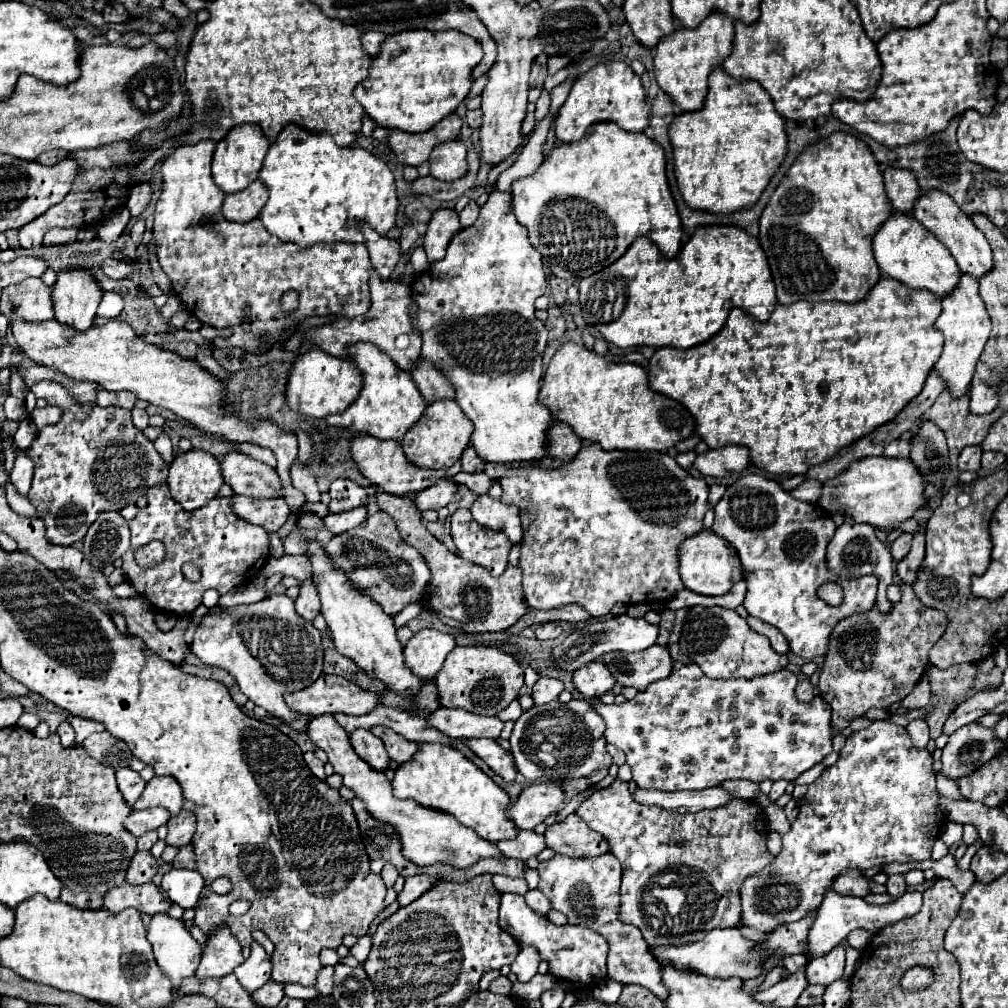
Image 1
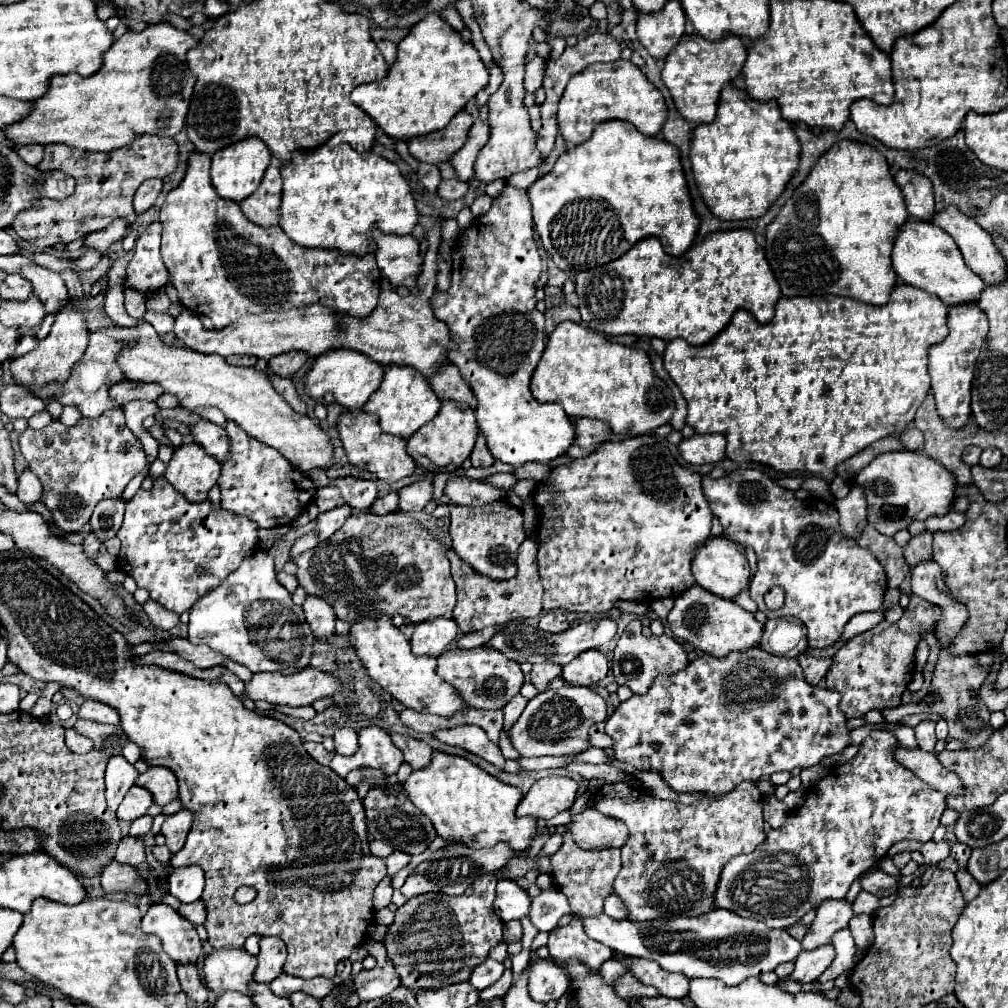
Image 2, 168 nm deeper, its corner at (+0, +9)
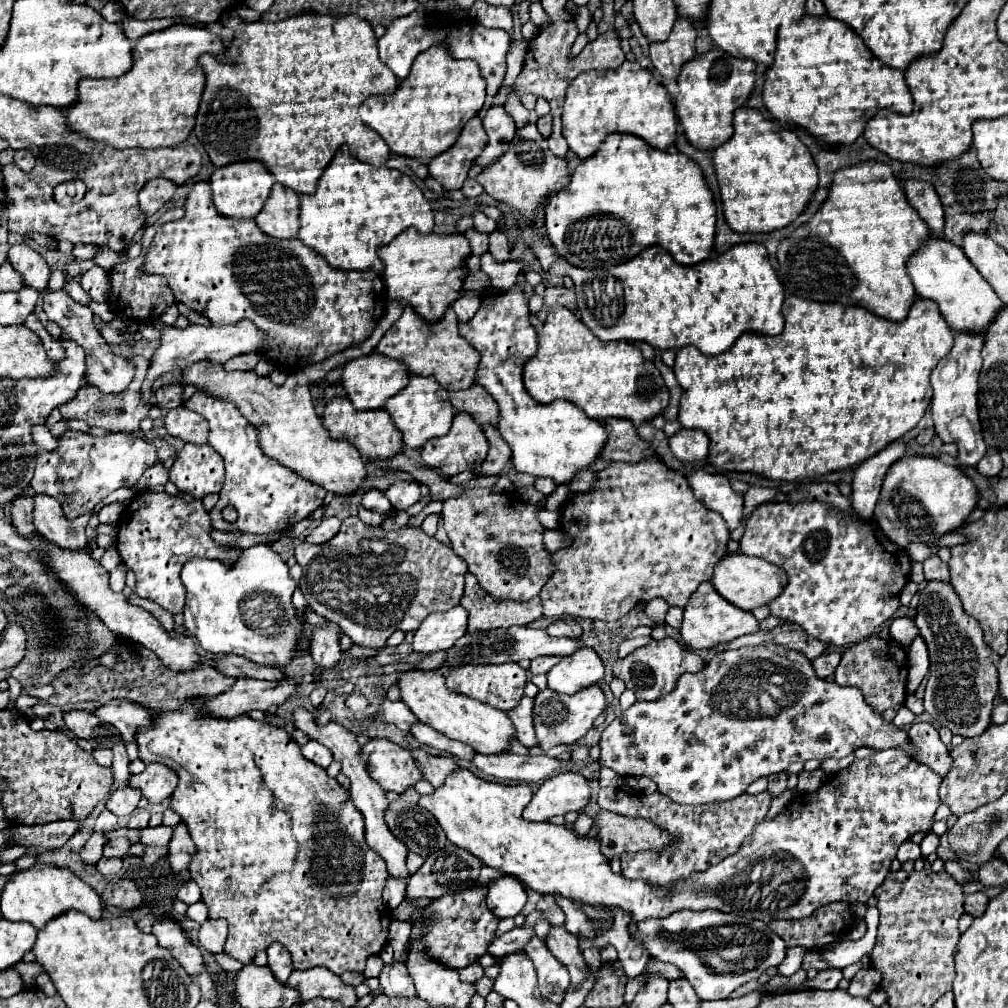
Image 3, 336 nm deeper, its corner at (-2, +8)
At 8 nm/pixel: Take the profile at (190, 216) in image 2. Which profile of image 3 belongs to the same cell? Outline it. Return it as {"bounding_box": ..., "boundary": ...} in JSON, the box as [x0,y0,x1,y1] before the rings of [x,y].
{"bounding_box":[143,181,387,373],"boundary":[[[205,181],[195,183],[185,201],[185,217],[157,229],[143,261],[143,273],[163,275],[175,299],[205,315],[213,325],[235,325],[239,319],[249,319],[267,333],[263,349],[271,351],[271,363],[285,373],[295,373],[295,369],[287,367],[307,367],[353,345],[361,345],[373,333],[387,307],[387,293],[379,273],[331,269],[325,257],[307,249],[299,239],[275,239],[261,233],[255,221],[219,215],[211,201],[211,187]]]}

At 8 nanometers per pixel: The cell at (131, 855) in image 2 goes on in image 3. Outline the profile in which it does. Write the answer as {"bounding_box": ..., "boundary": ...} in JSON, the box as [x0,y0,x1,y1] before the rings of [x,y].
{"bounding_box":[103,837,131,857],"boundary":[[[125,837],[109,839],[109,841],[105,843],[103,853],[105,853],[105,857],[125,857],[127,851],[129,851],[129,847],[131,847],[131,843],[129,843]]]}

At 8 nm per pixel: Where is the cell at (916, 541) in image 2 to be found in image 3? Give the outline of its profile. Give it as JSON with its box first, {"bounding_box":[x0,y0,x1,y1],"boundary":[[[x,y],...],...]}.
{"bounding_box":[923,555,949,583],"boundary":[[[937,555],[929,557],[923,563],[923,569],[925,569],[925,579],[927,581],[945,581],[945,583],[949,583],[949,567]]]}

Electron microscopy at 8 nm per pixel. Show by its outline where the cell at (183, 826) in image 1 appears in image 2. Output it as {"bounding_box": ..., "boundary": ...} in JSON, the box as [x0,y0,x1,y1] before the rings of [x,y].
{"bounding_box":[161,810,193,854],"boundary":[[[179,810],[177,814],[167,816],[167,820],[163,822],[161,834],[167,838],[167,848],[173,854],[183,848],[191,824],[193,824],[193,814],[189,810]]]}

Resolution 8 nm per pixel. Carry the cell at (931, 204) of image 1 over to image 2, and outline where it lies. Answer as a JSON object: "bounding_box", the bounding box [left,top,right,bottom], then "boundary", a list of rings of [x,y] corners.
{"bounding_box":[931,204,1007,284],"boundary":[[[953,204],[949,208],[943,208],[941,212],[935,212],[933,214],[933,220],[931,220],[935,226],[943,228],[957,244],[959,244],[959,250],[967,262],[967,266],[985,282],[985,284],[999,284],[1005,280],[1007,276],[1007,264],[1005,264],[1005,258],[1001,256],[1001,252],[995,248],[993,240],[991,240],[991,234],[985,232],[973,218],[965,216],[959,208],[953,208]]]}

